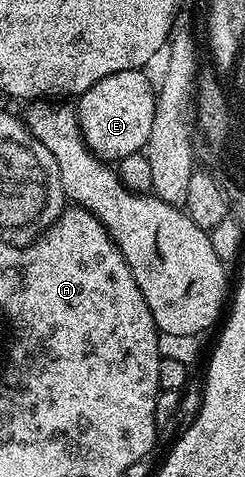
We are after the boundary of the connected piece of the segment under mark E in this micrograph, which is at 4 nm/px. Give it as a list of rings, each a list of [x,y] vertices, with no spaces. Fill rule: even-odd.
[[[144,69],[115,72],[103,80],[99,80],[99,84],[87,88],[87,92],[83,92],[76,99],[77,127],[81,130],[82,139],[87,144],[89,151],[106,164],[116,164],[122,158],[142,153],[149,142],[151,120],[155,120],[157,95],[154,83],[149,83],[149,78],[145,73]]]

